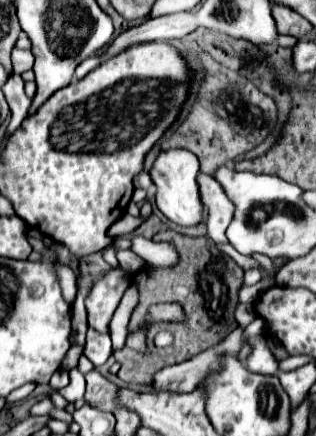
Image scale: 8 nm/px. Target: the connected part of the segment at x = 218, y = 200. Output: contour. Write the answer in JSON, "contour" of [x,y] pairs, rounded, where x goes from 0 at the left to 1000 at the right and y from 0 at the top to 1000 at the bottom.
{"contour":[[[627,401],[633,420],[633,452],[646,456],[646,470],[658,475],[658,544],[684,557],[715,553],[715,525],[741,493],[741,470],[715,452],[703,424],[671,401]]]}

